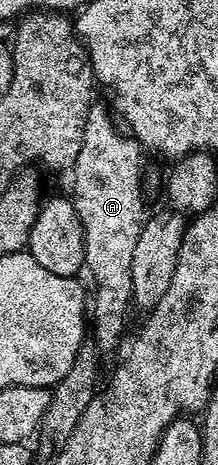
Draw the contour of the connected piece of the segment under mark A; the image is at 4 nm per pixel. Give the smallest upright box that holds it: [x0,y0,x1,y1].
[72,105,148,357]

